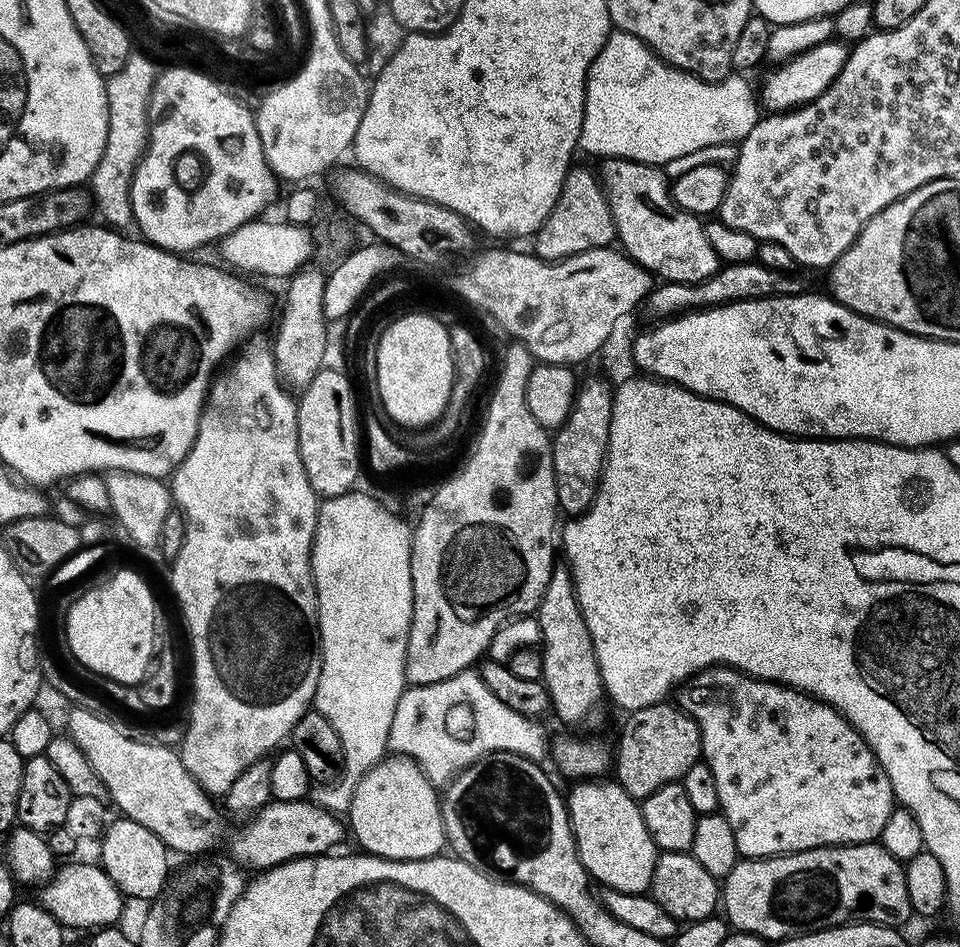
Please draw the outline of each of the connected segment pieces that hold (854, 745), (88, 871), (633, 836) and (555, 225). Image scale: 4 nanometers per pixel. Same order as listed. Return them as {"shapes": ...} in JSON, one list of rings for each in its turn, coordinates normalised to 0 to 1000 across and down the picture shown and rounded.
{"shapes":[[[[747,703],[735,705],[722,714],[720,719],[707,728],[707,747],[718,756],[725,759],[729,768],[729,792],[732,806],[738,807],[747,830],[747,847],[749,856],[753,857],[756,868],[765,876],[765,889],[769,889],[769,898],[775,906],[799,906],[816,904],[822,900],[834,900],[845,895],[860,895],[864,893],[878,893],[881,891],[903,891],[916,884],[919,872],[923,872],[923,864],[927,864],[931,852],[931,842],[927,822],[923,822],[923,813],[914,805],[907,788],[898,779],[898,775],[885,761],[872,752],[866,743],[851,739],[840,731],[832,731],[829,727],[821,727],[817,722],[807,722],[801,718],[789,718],[786,714],[777,714],[766,705]]],[[[67,910],[59,916],[56,924],[54,924],[47,933],[41,939],[42,946],[40,952],[48,961],[52,961],[52,965],[56,965],[56,969],[60,969],[60,974],[67,977],[68,981],[75,980],[92,980],[91,982],[103,982],[120,977],[121,970],[129,963],[129,955],[131,956],[131,947],[123,940],[123,936],[119,936],[119,931],[115,931],[115,927],[104,916],[103,911],[96,912],[71,912],[75,910]]],[[[613,822],[597,828],[600,829],[590,836],[592,863],[596,869],[596,883],[600,887],[600,900],[604,903],[606,914],[614,926],[629,938],[639,938],[652,944],[674,943],[679,937],[685,897],[673,876],[667,849],[659,845],[656,838],[652,838],[652,834],[648,834],[646,828],[633,822]]],[[[593,177],[581,213],[563,238],[563,244],[557,246],[557,268],[567,276],[583,276],[619,261],[634,260],[642,252],[642,232],[624,185],[613,177]]]]}

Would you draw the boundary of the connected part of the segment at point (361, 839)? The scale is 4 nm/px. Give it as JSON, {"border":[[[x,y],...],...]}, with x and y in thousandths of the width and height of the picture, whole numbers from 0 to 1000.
{"border":[[[408,796],[371,825],[371,836],[367,839],[360,866],[365,871],[366,882],[367,879],[371,882],[372,889],[379,894],[376,897],[382,903],[397,904],[399,908],[448,908],[459,903],[465,891],[458,846],[459,842],[450,825],[428,800]]]}

